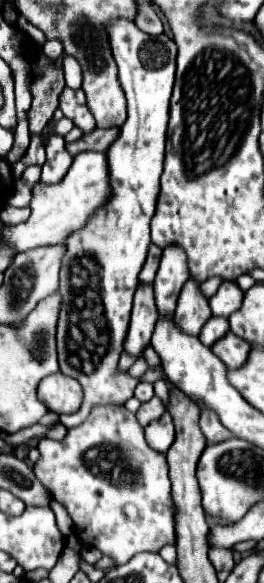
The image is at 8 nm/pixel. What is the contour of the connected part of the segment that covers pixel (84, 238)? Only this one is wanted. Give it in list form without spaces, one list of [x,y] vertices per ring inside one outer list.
[[[126,18],[112,20],[106,34],[118,64],[118,80],[128,100],[128,118],[120,128],[118,140],[108,150],[110,196],[106,204],[90,216],[82,230],[76,230],[64,242],[66,250],[58,286],[62,298],[56,334],[58,362],[60,372],[76,378],[84,388],[80,410],[60,416],[66,428],[80,426],[94,406],[124,404],[134,396],[138,384],[138,378],[118,372],[118,360],[124,350],[138,274],[152,244],[150,220],[160,194],[168,108],[176,72],[176,44],[166,34],[144,34]]]

